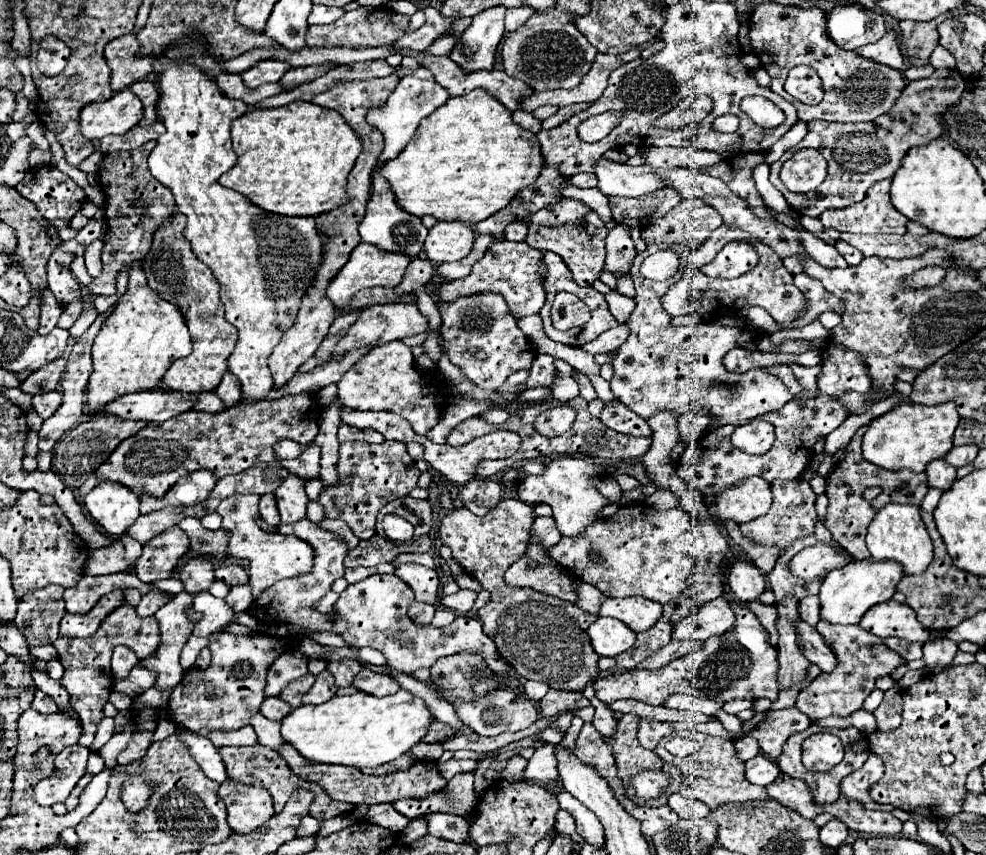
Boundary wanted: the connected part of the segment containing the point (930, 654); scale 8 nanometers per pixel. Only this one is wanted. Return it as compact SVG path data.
M938 639L934 643L924 645L924 661L926 667L936 667L936 665L950 665L954 655L958 651L958 645L950 639Z

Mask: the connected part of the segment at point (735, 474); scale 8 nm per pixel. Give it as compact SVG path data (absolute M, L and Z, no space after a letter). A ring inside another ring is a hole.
M800 395L792 401L788 401L780 411L764 414L758 419L768 421L776 429L776 443L766 455L748 455L740 449L734 449L730 443L730 435L734 431L734 425L724 425L714 431L708 431L704 437L700 437L694 445L688 445L680 463L678 463L678 477L692 489L696 489L700 495L714 495L720 493L720 489L730 489L730 485L736 485L738 481L746 477L762 477L768 483L786 479L794 481L802 475L806 469L806 463L810 463L810 457L814 453L814 443L818 439L824 439L828 433L832 433L836 427L842 425L842 421L848 417L846 407L830 395Z

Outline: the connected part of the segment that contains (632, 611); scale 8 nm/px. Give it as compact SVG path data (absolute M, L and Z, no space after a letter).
M628 597L628 599L606 599L598 613L600 617L614 617L626 623L632 631L640 633L656 625L662 615L662 605L642 597Z

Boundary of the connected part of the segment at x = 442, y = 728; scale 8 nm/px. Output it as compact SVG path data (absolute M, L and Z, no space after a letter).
M436 721L436 723L432 723L432 727L430 727L428 735L424 737L424 741L426 741L426 743L442 743L442 741L446 741L448 737L454 737L454 735L458 735L458 729L450 727L450 725L446 725L446 723Z

